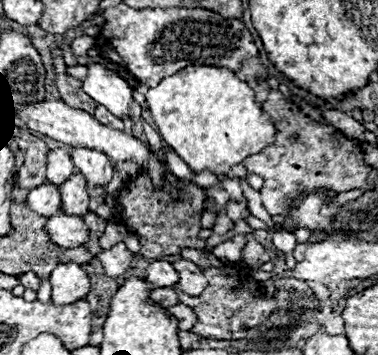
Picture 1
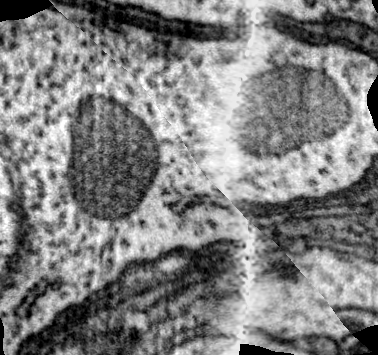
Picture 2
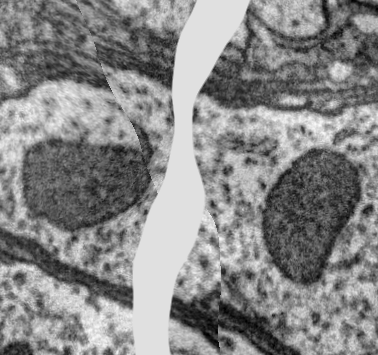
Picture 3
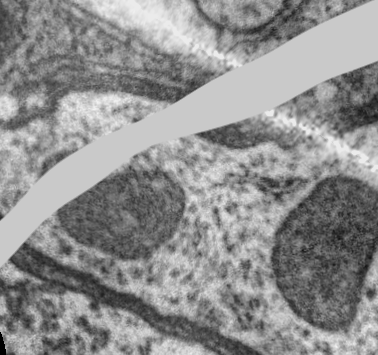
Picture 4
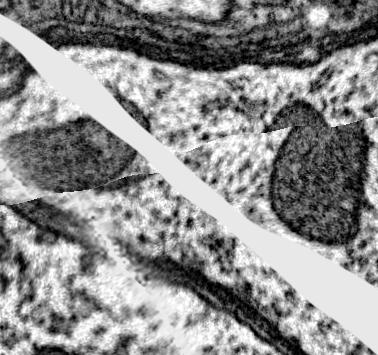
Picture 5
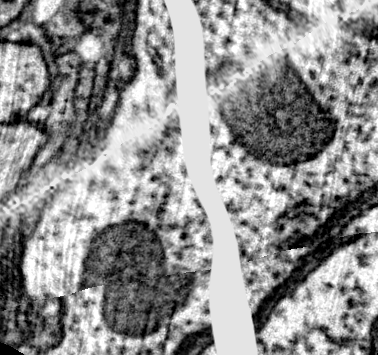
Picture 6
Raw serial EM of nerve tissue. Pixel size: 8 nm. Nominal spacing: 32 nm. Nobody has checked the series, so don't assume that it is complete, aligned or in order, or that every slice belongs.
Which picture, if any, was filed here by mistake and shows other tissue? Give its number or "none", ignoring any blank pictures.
1

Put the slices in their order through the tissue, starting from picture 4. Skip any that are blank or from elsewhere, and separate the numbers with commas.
4, 5, 6, 3, 2

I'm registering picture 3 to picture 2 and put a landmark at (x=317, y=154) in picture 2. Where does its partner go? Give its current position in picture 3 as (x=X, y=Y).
(x=87, y=126)

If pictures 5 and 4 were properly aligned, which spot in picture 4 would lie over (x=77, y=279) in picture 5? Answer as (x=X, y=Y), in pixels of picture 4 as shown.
(x=91, y=318)

